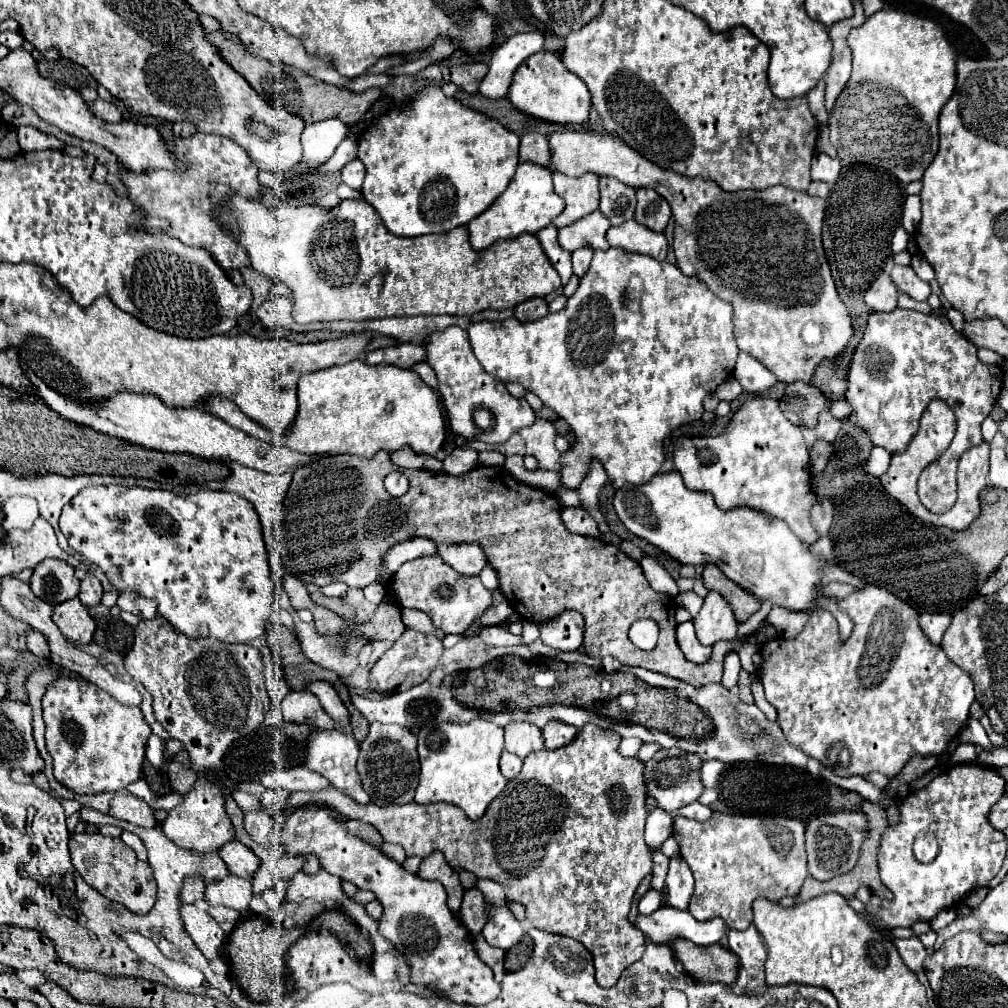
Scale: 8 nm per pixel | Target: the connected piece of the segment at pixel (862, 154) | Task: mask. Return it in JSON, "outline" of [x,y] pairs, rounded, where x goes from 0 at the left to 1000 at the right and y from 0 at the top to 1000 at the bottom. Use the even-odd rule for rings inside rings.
{"outline":[[[880,6],[872,12],[868,12],[866,16],[860,18],[860,22],[852,28],[844,28],[842,36],[840,36],[840,44],[846,52],[846,71],[844,71],[844,77],[842,77],[842,83],[836,87],[834,95],[830,97],[830,103],[826,105],[826,111],[824,111],[824,117],[822,117],[822,137],[824,137],[824,143],[828,145],[832,157],[838,161],[838,163],[866,163],[866,165],[874,165],[882,171],[886,171],[894,181],[902,183],[906,179],[914,179],[918,167],[924,163],[924,159],[928,157],[930,153],[930,147],[932,147],[932,133],[930,133],[930,117],[932,117],[932,111],[934,107],[938,105],[938,101],[943,97],[945,93],[945,87],[947,87],[947,48],[941,44],[936,28],[922,20],[922,18],[916,18],[916,16],[908,16],[908,14],[900,14],[900,12],[892,12],[888,10],[886,6]]]}

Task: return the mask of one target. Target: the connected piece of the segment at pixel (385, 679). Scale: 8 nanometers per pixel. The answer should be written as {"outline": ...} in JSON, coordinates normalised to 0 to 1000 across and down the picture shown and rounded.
{"outline":[[[402,625],[402,629],[366,665],[368,685],[376,688],[402,687],[404,683],[422,677],[428,665],[434,661],[438,647],[439,647],[439,639],[432,629],[418,629],[412,625]]]}

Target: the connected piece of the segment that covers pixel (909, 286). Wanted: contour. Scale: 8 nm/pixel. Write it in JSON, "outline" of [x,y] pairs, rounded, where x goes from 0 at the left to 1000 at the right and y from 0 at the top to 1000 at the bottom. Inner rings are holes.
{"outline":[[[888,264],[888,266],[884,268],[884,278],[888,280],[888,284],[890,284],[894,290],[902,292],[902,294],[908,296],[908,298],[920,298],[922,292],[924,292],[922,282],[916,280],[916,278],[908,272],[908,268],[906,268],[904,264]]]}

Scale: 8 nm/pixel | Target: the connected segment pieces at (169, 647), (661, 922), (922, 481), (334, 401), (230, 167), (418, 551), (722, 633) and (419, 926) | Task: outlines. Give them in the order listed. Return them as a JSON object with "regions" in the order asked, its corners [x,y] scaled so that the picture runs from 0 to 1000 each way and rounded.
{"regions":[[[[154,611],[152,615],[140,615],[134,623],[134,637],[130,641],[130,645],[126,647],[124,651],[124,665],[130,669],[130,673],[134,677],[140,677],[150,688],[152,688],[152,702],[154,702],[154,710],[156,714],[162,718],[162,722],[170,728],[170,732],[178,734],[184,738],[184,744],[188,746],[188,752],[189,752],[189,758],[195,766],[203,768],[203,766],[211,766],[213,762],[215,764],[221,764],[219,762],[219,752],[223,748],[223,744],[237,732],[249,728],[251,724],[255,724],[259,718],[261,718],[261,710],[265,708],[267,704],[267,690],[265,690],[265,685],[263,685],[263,679],[261,679],[261,655],[259,655],[259,647],[251,641],[245,641],[245,639],[223,639],[219,635],[213,635],[213,633],[186,633],[182,631],[180,627],[176,627],[162,611]]],[[[656,899],[644,909],[634,907],[630,917],[646,935],[652,937],[662,937],[670,931],[680,931],[693,938],[705,938],[717,935],[723,925],[721,917],[715,911],[691,915],[684,905],[664,899]]],[[[888,306],[884,310],[866,310],[860,315],[860,323],[856,327],[856,335],[850,341],[846,355],[842,359],[840,369],[840,387],[838,387],[838,399],[844,403],[844,413],[840,419],[856,425],[860,433],[864,435],[866,442],[878,444],[882,450],[896,448],[912,425],[912,415],[918,407],[918,403],[926,395],[938,397],[943,407],[949,413],[949,429],[943,438],[943,442],[938,446],[938,450],[922,464],[916,466],[912,474],[912,494],[926,510],[936,510],[941,504],[945,504],[949,496],[949,456],[951,452],[961,446],[963,442],[969,442],[975,438],[973,431],[973,419],[981,413],[991,389],[995,383],[995,367],[989,361],[975,361],[969,355],[969,345],[959,339],[938,313],[928,312],[916,312],[908,308]]],[[[348,357],[346,361],[307,369],[295,381],[295,399],[295,413],[279,435],[243,413],[227,395],[205,393],[199,395],[197,403],[251,435],[271,442],[285,442],[299,450],[354,450],[370,454],[376,446],[390,448],[404,440],[412,448],[432,452],[441,437],[441,417],[434,389],[406,365],[366,363],[360,357]]],[[[195,131],[186,139],[174,135],[168,141],[168,147],[172,147],[176,159],[188,163],[186,171],[174,173],[174,171],[158,169],[150,173],[134,173],[122,167],[120,177],[128,187],[128,196],[146,212],[166,216],[170,220],[168,232],[178,236],[182,242],[203,244],[223,270],[245,264],[247,256],[243,248],[229,234],[225,234],[221,226],[209,216],[209,208],[213,206],[211,202],[215,202],[225,190],[235,190],[247,198],[257,198],[255,165],[241,151],[241,147],[231,143],[231,139],[215,133]]],[[[408,534],[408,536],[392,540],[384,548],[382,562],[384,562],[386,567],[394,567],[394,563],[400,558],[406,558],[406,556],[418,554],[418,552],[432,552],[432,550],[434,550],[434,544],[432,544],[432,540],[428,536],[424,536],[424,534]]],[[[703,587],[695,607],[688,615],[691,633],[697,641],[705,641],[711,635],[727,635],[731,631],[731,613],[727,611],[727,603],[719,599],[719,591],[713,587]]],[[[324,800],[295,802],[285,810],[271,839],[281,837],[287,847],[313,847],[320,863],[350,875],[358,883],[368,883],[380,897],[376,923],[404,948],[412,976],[432,976],[449,994],[475,998],[491,992],[495,988],[495,976],[489,972],[487,960],[471,946],[465,923],[443,901],[441,881],[430,873],[418,873],[414,867],[406,867],[372,839],[342,825],[339,815]]]]}

